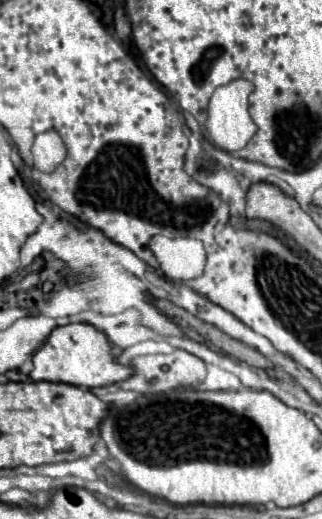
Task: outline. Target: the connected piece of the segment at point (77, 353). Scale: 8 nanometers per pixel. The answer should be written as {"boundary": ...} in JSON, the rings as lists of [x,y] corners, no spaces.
{"boundary":[[[74,322],[74,324],[58,326],[50,332],[50,336],[40,346],[40,350],[34,352],[34,356],[32,356],[34,368],[30,372],[30,378],[36,382],[40,382],[40,380],[64,382],[64,384],[86,386],[86,388],[122,382],[134,374],[134,366],[120,364],[112,350],[114,348],[112,348],[108,336],[92,324]]]}

